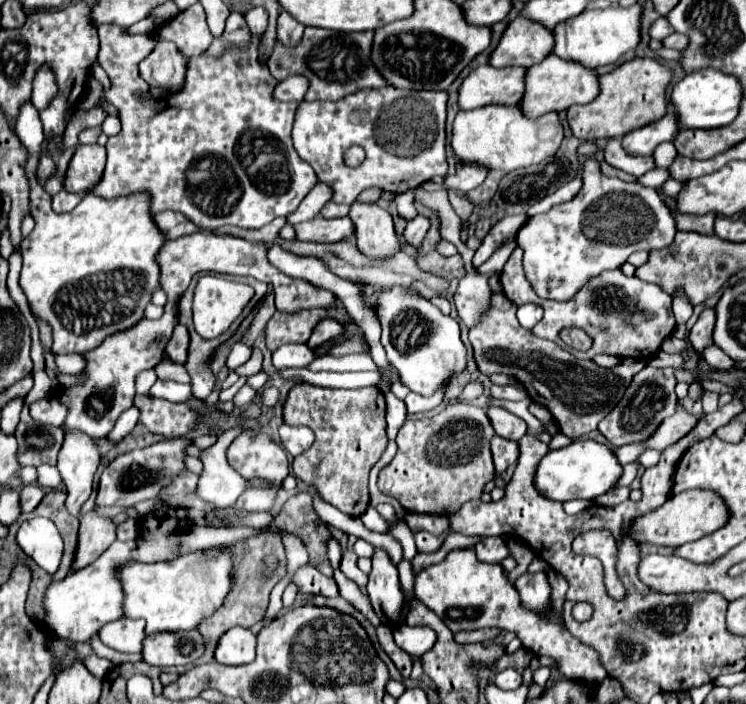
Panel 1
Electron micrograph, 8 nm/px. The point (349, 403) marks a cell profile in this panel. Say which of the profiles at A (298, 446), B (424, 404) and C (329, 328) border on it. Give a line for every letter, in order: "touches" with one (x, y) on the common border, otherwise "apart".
A: touches (303, 426)
B: apart
C: apart

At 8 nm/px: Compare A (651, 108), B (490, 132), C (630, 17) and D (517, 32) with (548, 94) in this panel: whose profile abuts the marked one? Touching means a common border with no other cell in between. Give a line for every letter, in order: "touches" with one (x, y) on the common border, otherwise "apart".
A: touches (589, 101)
B: touches (537, 117)
C: touches (572, 61)
D: touches (538, 62)

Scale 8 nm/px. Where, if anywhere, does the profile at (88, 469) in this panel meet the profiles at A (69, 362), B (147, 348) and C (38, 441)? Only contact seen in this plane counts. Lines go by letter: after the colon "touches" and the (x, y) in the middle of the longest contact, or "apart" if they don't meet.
A: apart
B: touches (80, 431)
C: touches (60, 448)

